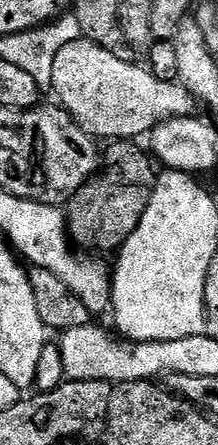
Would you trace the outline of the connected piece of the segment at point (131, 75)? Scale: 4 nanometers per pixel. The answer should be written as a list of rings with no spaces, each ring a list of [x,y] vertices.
[[[80,38],[62,46],[53,59],[50,91],[88,136],[104,142],[134,141],[135,136],[146,137],[161,122],[194,113],[196,101],[182,83],[162,80],[139,67],[143,66],[127,64],[101,45]]]

